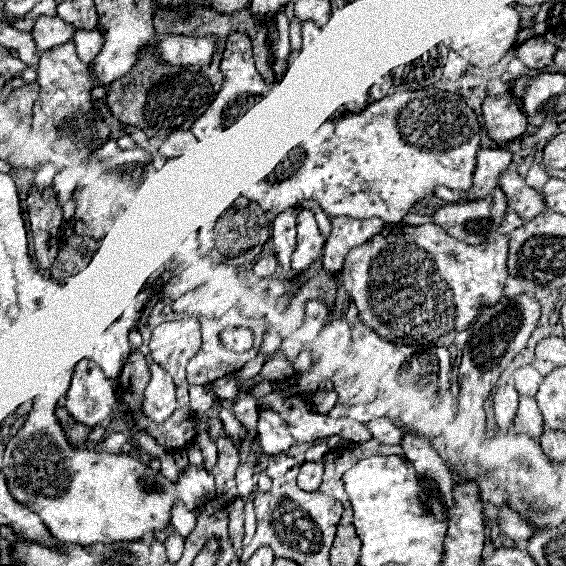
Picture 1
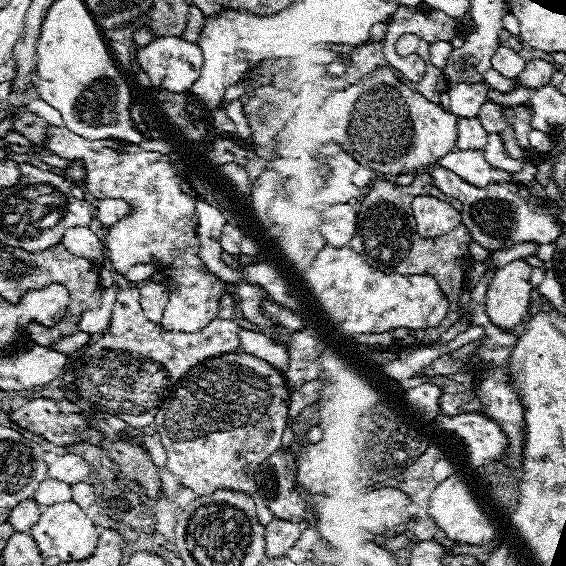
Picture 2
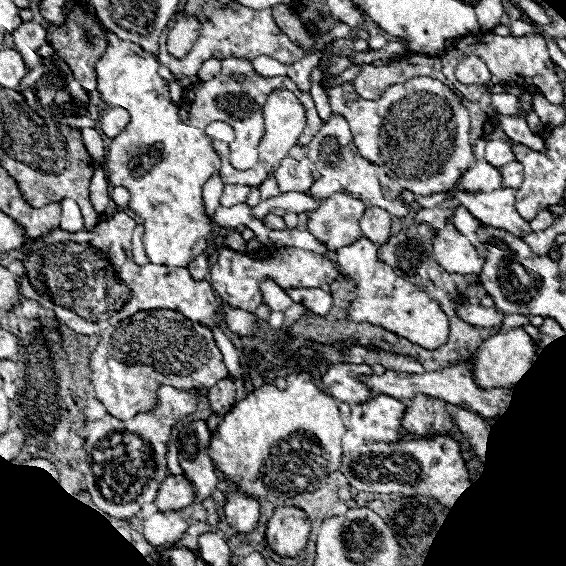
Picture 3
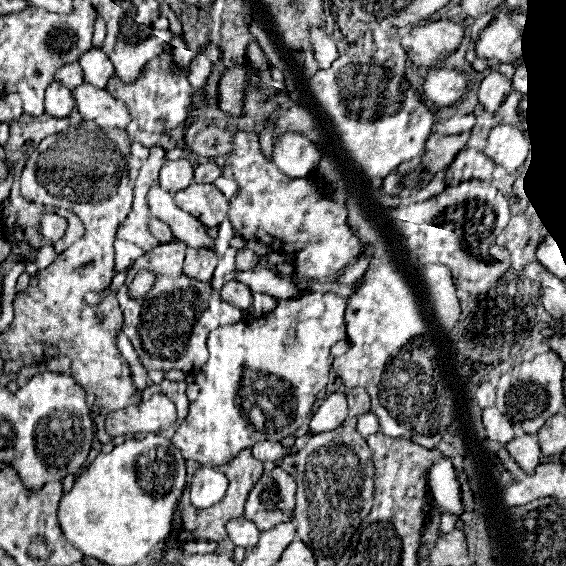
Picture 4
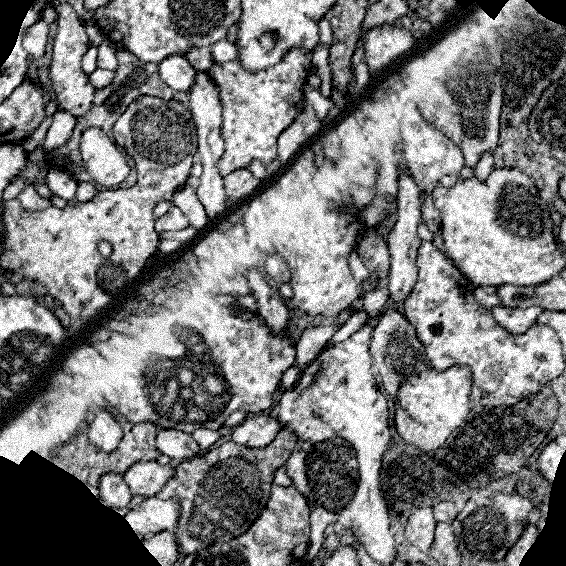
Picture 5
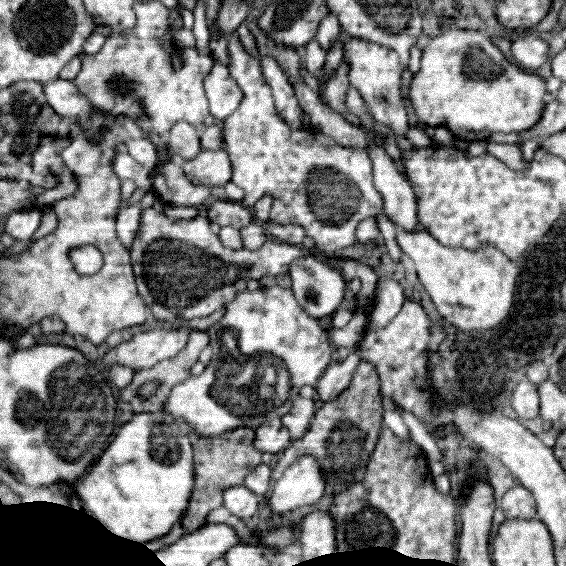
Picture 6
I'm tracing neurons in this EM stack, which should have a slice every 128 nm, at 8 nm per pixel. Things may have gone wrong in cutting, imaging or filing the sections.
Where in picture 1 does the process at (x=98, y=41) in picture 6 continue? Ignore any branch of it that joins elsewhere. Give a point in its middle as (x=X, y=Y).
(x=90, y=43)

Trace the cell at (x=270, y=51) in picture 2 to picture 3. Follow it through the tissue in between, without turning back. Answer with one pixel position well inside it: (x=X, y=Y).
(x=424, y=19)

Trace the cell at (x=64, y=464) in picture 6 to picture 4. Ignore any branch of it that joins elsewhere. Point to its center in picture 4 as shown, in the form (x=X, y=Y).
(x=44, y=430)

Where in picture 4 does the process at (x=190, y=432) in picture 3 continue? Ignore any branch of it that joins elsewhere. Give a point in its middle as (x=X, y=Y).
(x=410, y=178)

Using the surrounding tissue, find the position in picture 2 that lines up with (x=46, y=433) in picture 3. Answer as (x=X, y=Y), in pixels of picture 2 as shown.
(x=135, y=538)

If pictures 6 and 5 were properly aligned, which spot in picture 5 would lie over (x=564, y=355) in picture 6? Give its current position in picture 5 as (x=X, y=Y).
(x=476, y=516)

